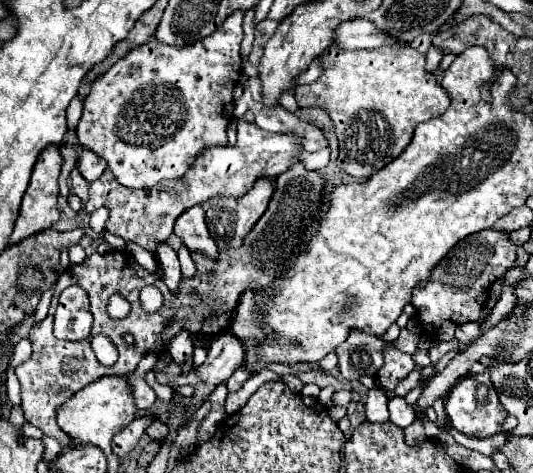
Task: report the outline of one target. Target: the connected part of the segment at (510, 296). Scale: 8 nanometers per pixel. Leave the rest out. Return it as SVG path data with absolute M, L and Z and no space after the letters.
M511 284L511 286L505 286L505 288L503 288L503 292L501 292L501 298L499 298L499 302L495 304L495 308L491 310L491 316L487 318L485 326L481 324L481 332L487 332L487 328L491 328L491 324L495 324L495 320L499 320L499 318L507 316L507 314L513 310L513 306L517 304L515 288L517 288L515 284Z

